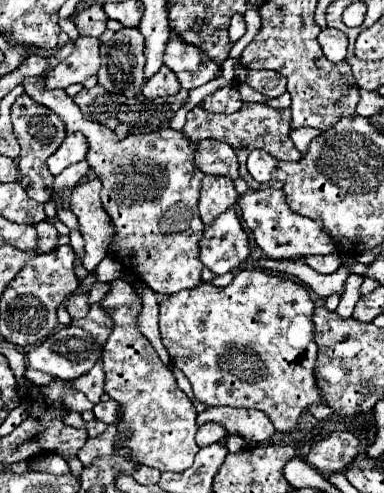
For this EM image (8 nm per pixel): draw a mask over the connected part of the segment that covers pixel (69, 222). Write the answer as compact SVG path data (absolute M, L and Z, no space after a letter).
M68 207L58 209L58 211L56 211L56 217L58 217L66 227L70 227L70 229L78 229L78 219L76 219L76 215L74 215Z

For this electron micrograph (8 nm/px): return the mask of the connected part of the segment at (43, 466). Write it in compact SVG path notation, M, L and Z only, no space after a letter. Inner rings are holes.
M43 454L36 458L29 466L29 470L50 473L52 475L63 475L70 473L67 462L56 454Z

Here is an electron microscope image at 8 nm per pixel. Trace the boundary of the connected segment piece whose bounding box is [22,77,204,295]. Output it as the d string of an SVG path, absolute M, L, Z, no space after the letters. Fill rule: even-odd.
M42 77L24 79L22 87L36 103L52 109L66 123L68 133L80 131L88 139L90 149L88 149L86 161L90 163L90 167L94 169L94 173L98 175L98 179L104 185L102 187L102 207L110 215L110 221L114 227L114 239L108 247L108 253L112 255L112 259L122 263L124 267L128 267L136 275L138 281L144 281L152 291L162 293L162 295L172 295L182 289L198 287L202 283L200 273L204 267L198 257L200 255L198 241L202 239L204 223L202 223L196 207L198 207L200 181L202 181L204 173L198 171L192 161L196 145L192 141L188 141L180 131L174 131L170 127L158 129L152 133L130 133L124 139L120 139L108 127L94 123L94 121L86 121L80 113L80 109L76 107L76 103L72 101L72 97L68 97L66 91L62 91L62 89L46 89Z

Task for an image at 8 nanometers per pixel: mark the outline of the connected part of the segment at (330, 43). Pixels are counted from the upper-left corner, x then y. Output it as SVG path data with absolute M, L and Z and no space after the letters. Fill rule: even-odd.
M324 29L318 35L318 43L326 55L328 61L332 63L340 63L346 59L346 49L348 49L348 37L342 31L334 31L334 29Z

